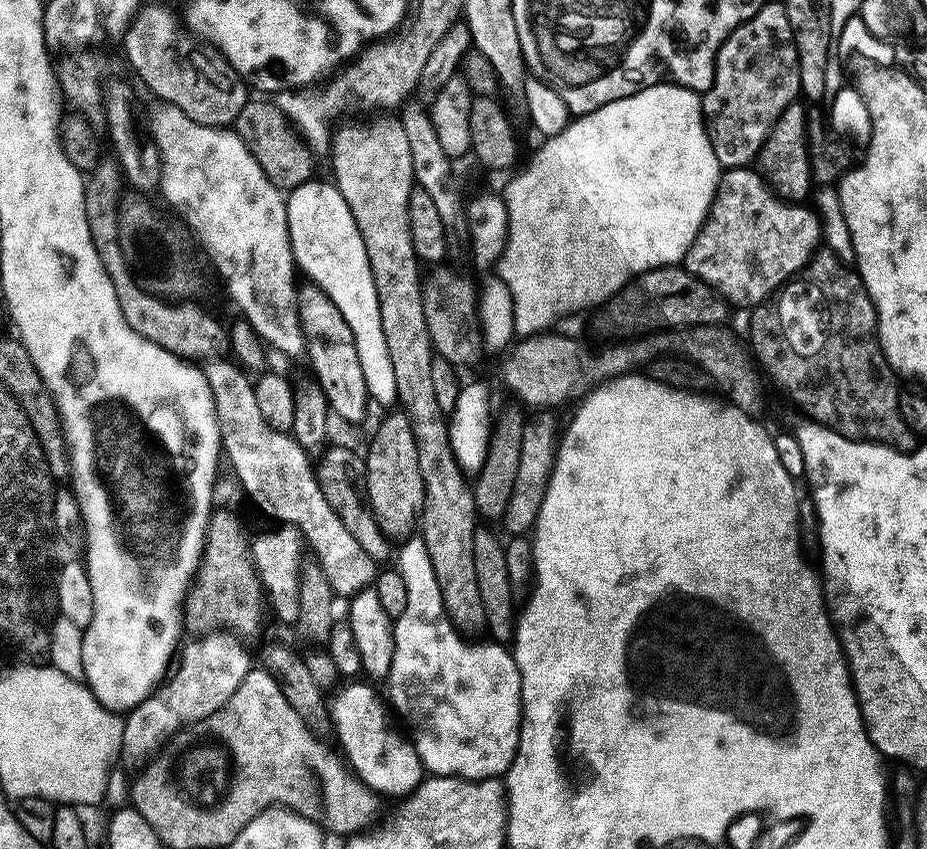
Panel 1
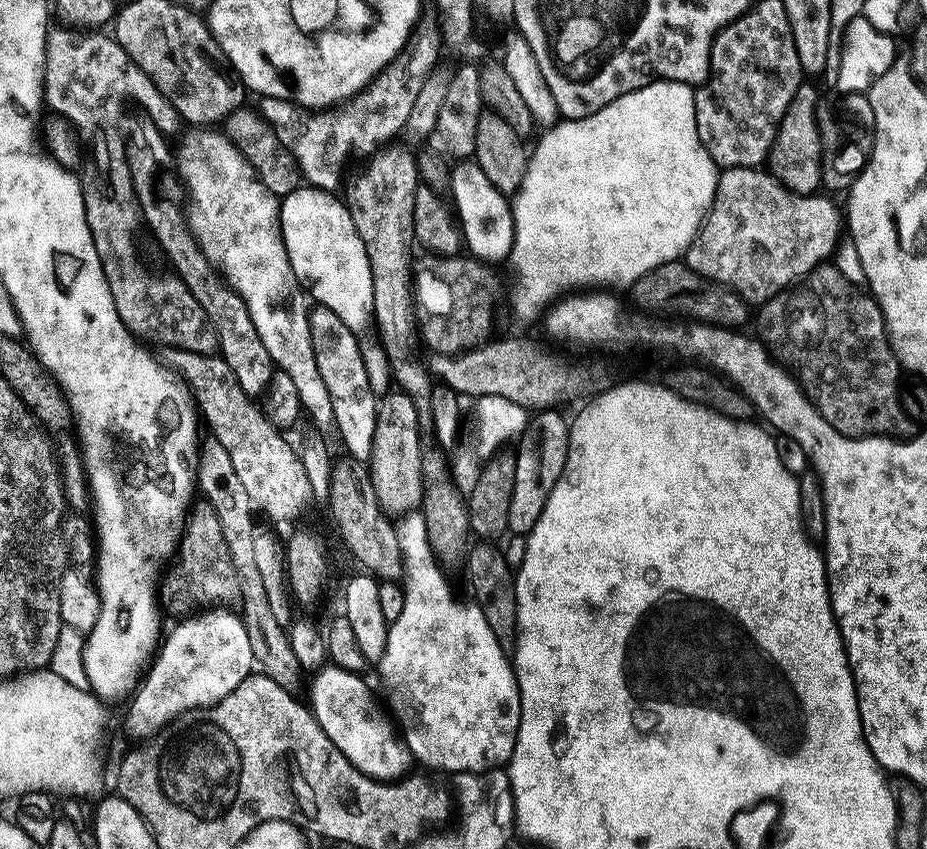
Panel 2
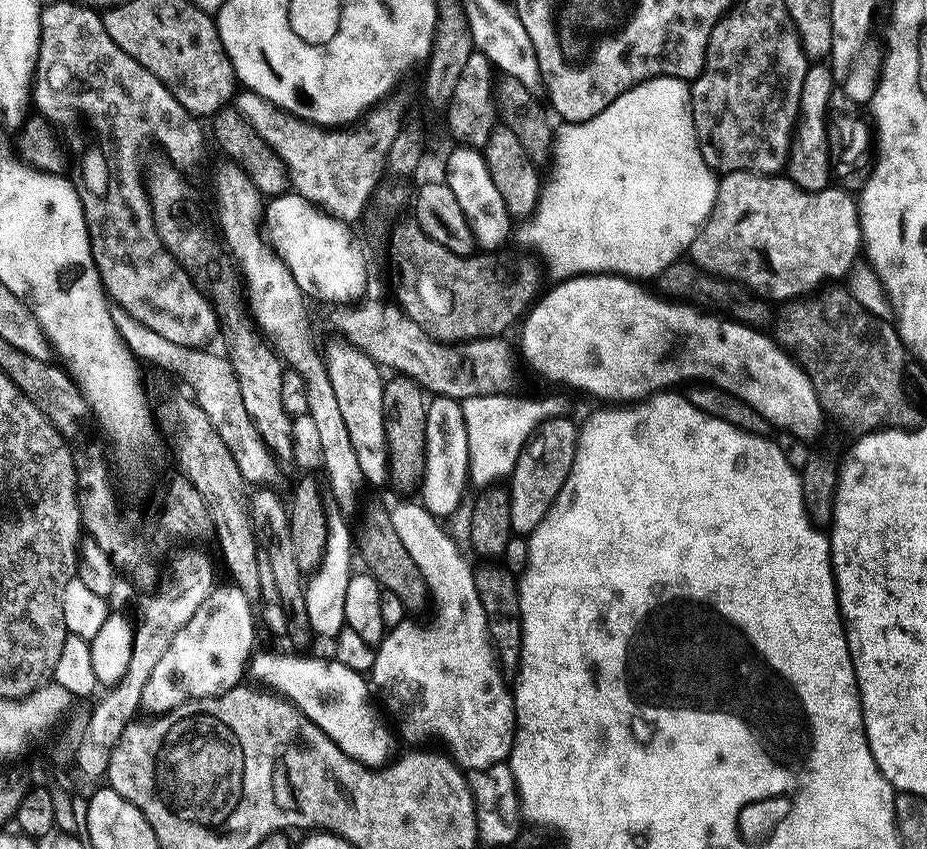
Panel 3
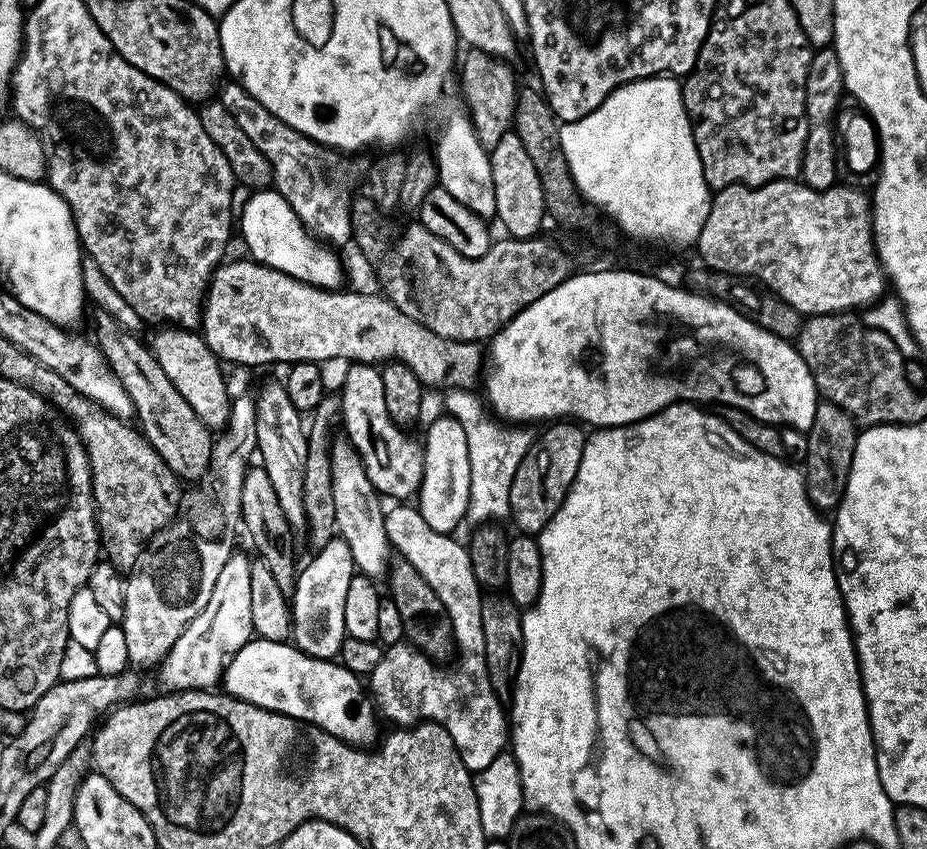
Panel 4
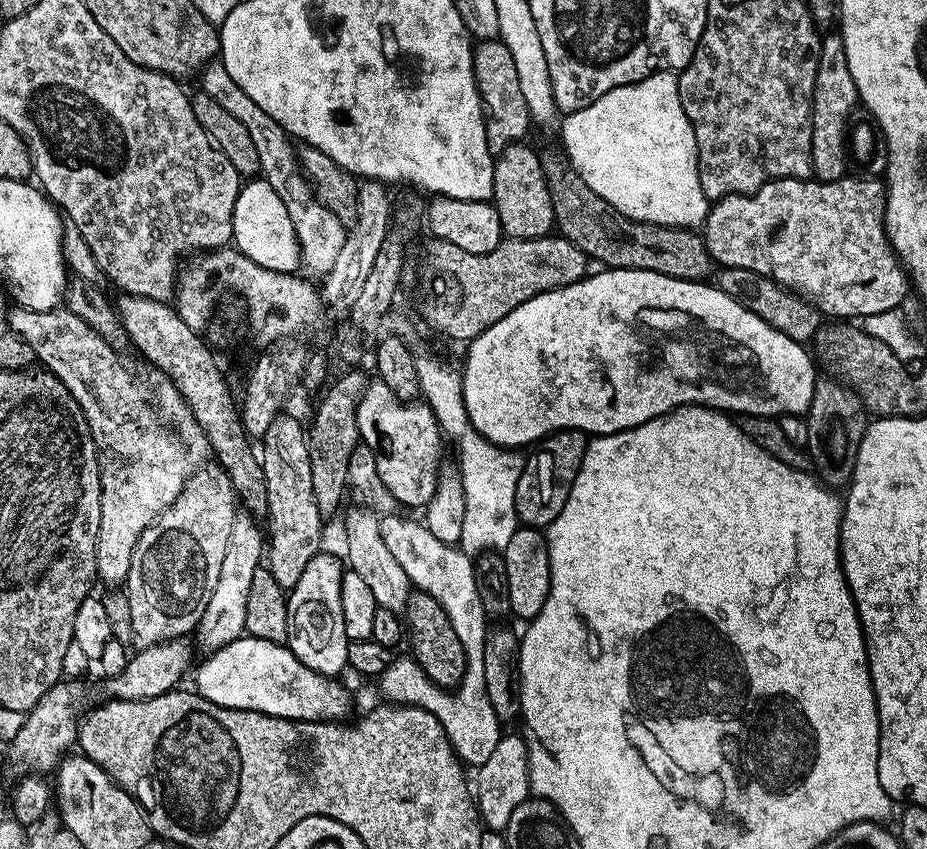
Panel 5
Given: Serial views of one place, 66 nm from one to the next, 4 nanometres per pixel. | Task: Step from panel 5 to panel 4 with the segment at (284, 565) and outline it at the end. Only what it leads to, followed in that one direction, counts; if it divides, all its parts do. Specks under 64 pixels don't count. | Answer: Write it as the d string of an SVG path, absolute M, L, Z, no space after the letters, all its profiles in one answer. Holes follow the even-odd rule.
M278 379L272 380L260 396L255 397L257 412L258 460L270 476L271 485L278 496L279 505L286 522L292 530L303 529L307 522L303 508L303 483L305 481L308 433L306 420L301 412L290 402L290 394Z

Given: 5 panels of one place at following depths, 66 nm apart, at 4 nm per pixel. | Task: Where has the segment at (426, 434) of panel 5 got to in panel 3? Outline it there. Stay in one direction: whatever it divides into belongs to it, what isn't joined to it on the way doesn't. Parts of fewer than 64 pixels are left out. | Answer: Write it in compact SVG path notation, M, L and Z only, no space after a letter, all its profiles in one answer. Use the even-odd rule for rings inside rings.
M340 342L340 344L332 344L328 348L328 352L326 351L326 363L328 365L328 373L330 374L330 386L334 386L334 390L338 390L340 392L340 396L352 396L352 400L356 400L356 396L354 394L358 394L358 390L360 390L360 402L368 402L368 418L348 418L346 421L346 430L350 433L350 442L354 442L354 454L358 454L358 466L362 466L362 474L364 475L365 481L369 485L372 484L388 484L390 480L390 467L389 467L389 452L388 452L388 435L386 434L386 430L384 429L384 418L386 415L386 410L382 406L382 390L384 389L384 381L385 377L382 373L382 368L375 363L370 357L368 357L365 353L359 351L359 349L353 347L353 345L347 342Z

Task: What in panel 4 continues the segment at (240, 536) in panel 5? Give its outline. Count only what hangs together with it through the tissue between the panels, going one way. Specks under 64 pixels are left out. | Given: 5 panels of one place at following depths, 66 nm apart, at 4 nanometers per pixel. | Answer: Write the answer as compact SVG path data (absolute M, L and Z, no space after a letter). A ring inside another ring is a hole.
M236 550L219 571L218 582L211 591L210 602L182 630L173 648L158 665L160 684L165 693L212 690L223 681L224 667L242 646L253 639L250 618L250 570L252 560Z

